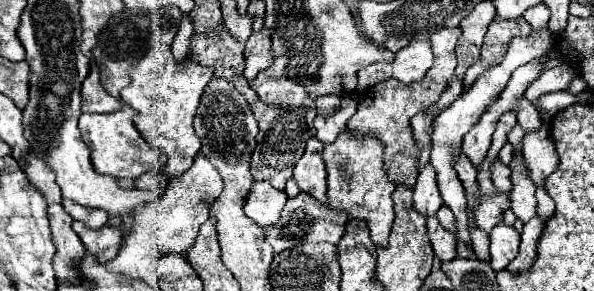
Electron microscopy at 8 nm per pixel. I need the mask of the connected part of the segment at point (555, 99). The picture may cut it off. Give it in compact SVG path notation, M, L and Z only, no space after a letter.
M550 92L550 94L544 94L540 100L540 108L542 108L542 114L546 116L554 116L558 114L560 110L564 110L566 106L572 106L578 102L578 98L570 92Z

